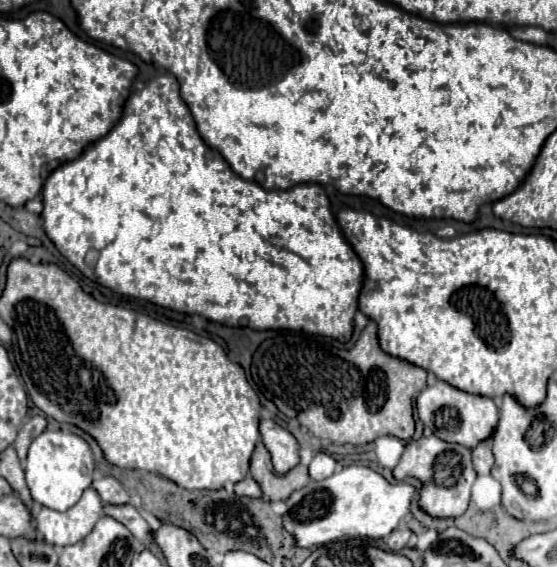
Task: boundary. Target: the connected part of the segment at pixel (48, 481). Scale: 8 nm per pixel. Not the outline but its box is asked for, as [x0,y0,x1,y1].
[25,430,93,510]

